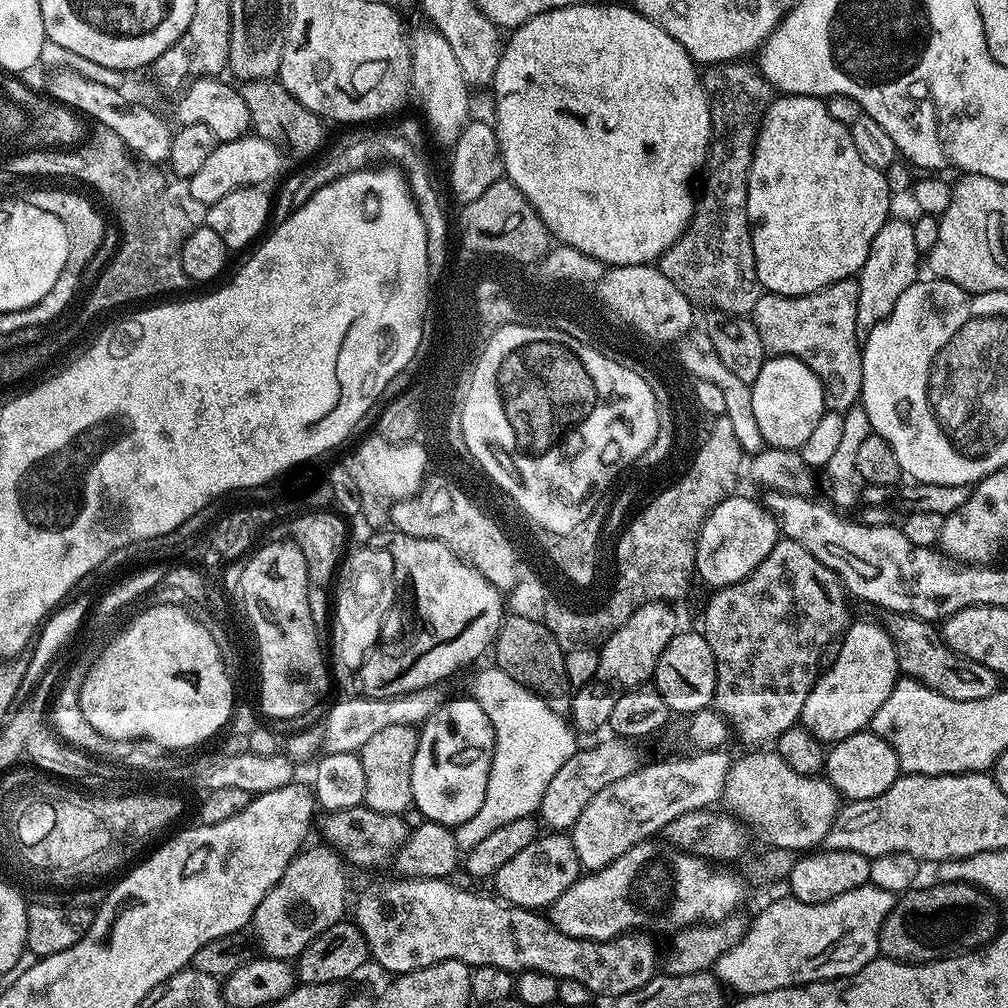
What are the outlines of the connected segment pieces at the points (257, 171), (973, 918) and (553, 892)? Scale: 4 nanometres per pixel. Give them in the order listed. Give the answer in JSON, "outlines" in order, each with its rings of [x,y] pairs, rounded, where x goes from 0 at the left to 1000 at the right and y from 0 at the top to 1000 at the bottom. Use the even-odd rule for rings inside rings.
{"outlines":[[[[253,133],[238,135],[234,139],[224,139],[215,142],[212,153],[208,153],[208,158],[196,168],[196,173],[187,178],[187,188],[188,192],[192,192],[192,196],[196,196],[196,200],[205,204],[216,200],[216,196],[224,196],[228,188],[265,184],[265,179],[270,179],[277,173],[278,158],[278,148],[273,147],[267,139]]],[[[929,875],[926,881],[910,879],[896,886],[877,912],[872,947],[895,956],[922,956],[938,948],[951,948],[983,935],[994,924],[992,912],[988,894],[965,877]]],[[[556,823],[544,828],[548,829],[533,828],[532,833],[522,839],[522,843],[510,847],[506,855],[502,855],[492,864],[490,876],[495,892],[514,901],[540,903],[552,894],[554,887],[558,887],[570,873],[575,872],[575,852],[566,828]]]]}

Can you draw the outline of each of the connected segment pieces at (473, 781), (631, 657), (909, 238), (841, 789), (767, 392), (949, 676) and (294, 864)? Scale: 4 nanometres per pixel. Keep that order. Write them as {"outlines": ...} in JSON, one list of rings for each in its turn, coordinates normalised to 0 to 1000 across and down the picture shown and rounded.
{"outlines":[[[[467,692],[448,694],[438,697],[437,702],[426,714],[422,714],[416,723],[417,735],[411,748],[411,764],[409,765],[409,796],[411,802],[418,807],[422,814],[430,817],[451,819],[470,812],[474,808],[478,796],[482,792],[482,780],[488,763],[488,753],[492,743],[490,720],[486,720],[486,712],[482,712],[482,704],[474,700]]],[[[644,595],[628,606],[617,621],[603,629],[594,644],[593,669],[581,681],[570,684],[565,703],[566,715],[576,727],[591,726],[603,717],[613,692],[625,685],[642,680],[650,672],[653,653],[657,645],[665,641],[671,631],[673,620],[667,608],[668,600],[657,595]]],[[[883,216],[871,228],[867,240],[863,244],[863,252],[859,252],[859,260],[851,271],[853,280],[853,312],[858,322],[864,323],[873,320],[881,314],[882,309],[889,298],[908,282],[911,277],[909,269],[915,266],[915,252],[907,244],[907,228],[902,219]]],[[[864,724],[848,726],[843,732],[835,732],[820,743],[817,752],[816,769],[822,778],[838,795],[858,794],[859,792],[871,792],[894,770],[891,748],[887,748],[885,741],[871,728]]],[[[766,353],[759,356],[756,371],[752,371],[745,383],[748,415],[752,419],[752,427],[756,427],[759,441],[793,446],[819,407],[817,384],[808,367],[787,353]]],[[[883,607],[876,612],[876,622],[881,624],[881,631],[889,642],[889,656],[894,668],[902,675],[910,675],[923,685],[935,688],[935,692],[946,692],[950,696],[966,696],[966,692],[982,692],[982,688],[990,686],[990,672],[978,661],[965,655],[958,655],[938,641],[936,630],[931,626],[928,618],[912,615],[910,611],[899,611],[895,607]]],[[[303,840],[284,859],[280,871],[256,895],[250,908],[248,925],[258,936],[257,943],[277,952],[293,953],[312,935],[315,927],[342,912],[341,896],[345,893],[345,873],[341,870],[343,857],[330,842]]]]}

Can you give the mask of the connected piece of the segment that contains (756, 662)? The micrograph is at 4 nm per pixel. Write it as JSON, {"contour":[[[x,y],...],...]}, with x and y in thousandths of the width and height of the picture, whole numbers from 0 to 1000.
{"contour":[[[775,534],[743,571],[731,579],[709,584],[705,590],[698,603],[696,630],[710,658],[709,705],[718,711],[725,729],[742,738],[738,740],[765,739],[780,724],[791,721],[796,700],[800,700],[800,688],[804,688],[815,666],[813,653],[816,643],[843,618],[841,599],[837,596],[839,584],[800,542]]]}

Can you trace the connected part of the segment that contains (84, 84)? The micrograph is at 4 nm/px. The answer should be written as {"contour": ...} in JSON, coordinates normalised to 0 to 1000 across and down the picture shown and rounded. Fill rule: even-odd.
{"contour":[[[61,67],[53,70],[50,75],[52,76],[49,77],[46,88],[49,96],[76,112],[84,111],[85,114],[92,115],[96,124],[107,126],[113,133],[119,134],[128,150],[140,160],[151,165],[159,165],[166,160],[172,128],[167,127],[165,120],[159,119],[153,108],[146,107],[143,103],[134,103],[122,95],[124,92],[120,88],[101,85],[101,81],[93,81],[90,77],[82,76],[73,68]]]}

